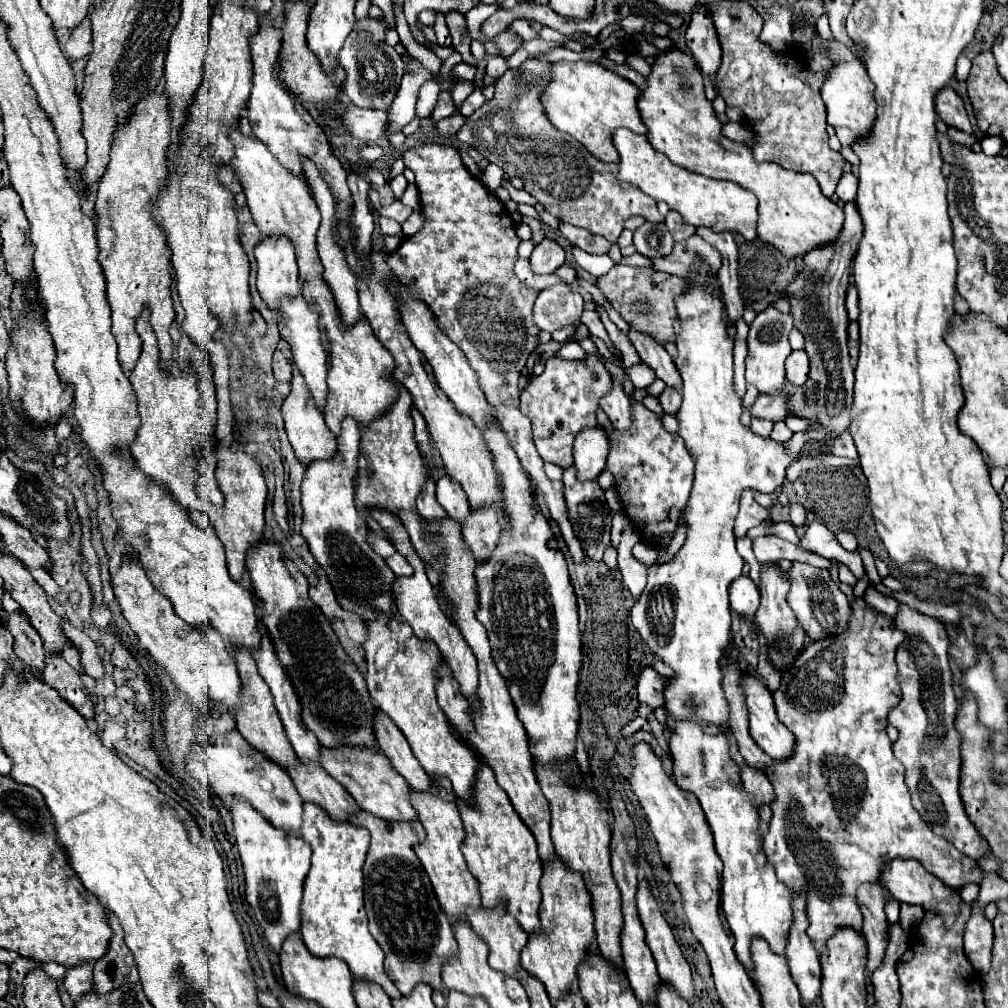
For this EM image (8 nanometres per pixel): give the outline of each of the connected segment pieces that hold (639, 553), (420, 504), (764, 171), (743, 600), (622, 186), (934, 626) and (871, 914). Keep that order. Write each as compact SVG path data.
M641 541L633 547L633 555L638 561L648 566L653 565L657 561L655 549Z
M429 475L425 481L425 487L421 489L419 497L417 497L417 511L421 513L421 517L425 519L435 519L435 517L445 517L445 509L441 509L441 505L435 499L435 481Z
M667 49L665 53L659 53L657 61L653 65L653 71L647 77L647 89L643 91L643 95L639 99L639 111L641 111L643 123L647 125L647 131L649 131L647 133L649 143L657 151L665 153L671 163L677 163L689 171L697 171L711 179L733 181L757 195L757 199L759 199L759 221L757 221L759 239L773 245L775 249L779 249L783 257L787 257L787 259L805 257L809 251L837 241L841 227L843 227L843 209L821 193L813 175L787 171L773 163L757 163L757 161L753 161L753 153L745 143L735 143L721 135L723 125L717 121L711 101L707 101L703 95L703 75L693 57L689 57L677 49Z
M747 575L737 577L729 589L729 595L731 595L733 611L737 611L743 617L755 615L755 611L759 607L759 589L751 577L747 577Z
M537 53L529 55L521 67L507 69L495 83L495 97L465 121L457 139L473 145L485 159L499 165L505 175L519 177L525 183L525 191L561 223L583 227L611 243L617 243L625 219L633 215L663 223L665 217L657 211L653 197L617 179L617 163L597 161L579 141L553 127L541 103L543 89L551 81L549 67L551 61Z
M901 605L901 611L895 617L895 627L905 631L907 639L897 647L895 655L901 703L889 713L889 723L899 729L899 739L893 743L893 751L895 757L905 765L905 783L909 787L913 807L919 811L935 835L953 843L961 853L973 859L981 859L991 853L991 849L965 817L965 809L959 797L961 735L955 729L959 699L955 695L955 677L947 657L949 635L941 621L921 615L907 605Z
M873 885L873 889L859 889L857 903L863 915L863 935L869 947L867 969L875 971L881 965L887 945L887 917L883 911L885 891L881 885Z

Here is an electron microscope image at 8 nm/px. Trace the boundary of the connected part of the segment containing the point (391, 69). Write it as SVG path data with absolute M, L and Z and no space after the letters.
M387 15L383 19L363 17L355 21L339 53L339 61L347 71L347 81L343 91L351 97L351 101L357 107L389 109L393 103L393 97L397 95L397 89L401 83L401 55L385 43L385 33L389 29L391 29L391 17Z

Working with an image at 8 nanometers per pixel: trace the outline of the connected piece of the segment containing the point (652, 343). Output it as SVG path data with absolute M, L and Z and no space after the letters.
M629 327L629 333L627 333L629 341L633 343L639 359L643 363L647 363L661 381L665 381L667 385L675 385L681 389L681 377L677 375L677 369L675 369L675 363L671 359L671 355L665 351L663 345L659 345L653 337L649 337L647 333L641 333L637 331L635 327Z

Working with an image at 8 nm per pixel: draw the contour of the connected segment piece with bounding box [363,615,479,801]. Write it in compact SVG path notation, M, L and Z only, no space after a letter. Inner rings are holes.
M379 615L375 621L367 621L367 635L369 637L363 643L367 661L365 681L373 701L403 731L413 749L413 755L419 759L423 769L431 777L449 777L455 793L461 799L469 801L479 761L463 741L453 737L449 721L437 705L435 671L441 661L437 645L433 645L433 641L423 641L415 637L413 629L409 629L409 625L399 617L389 619Z

